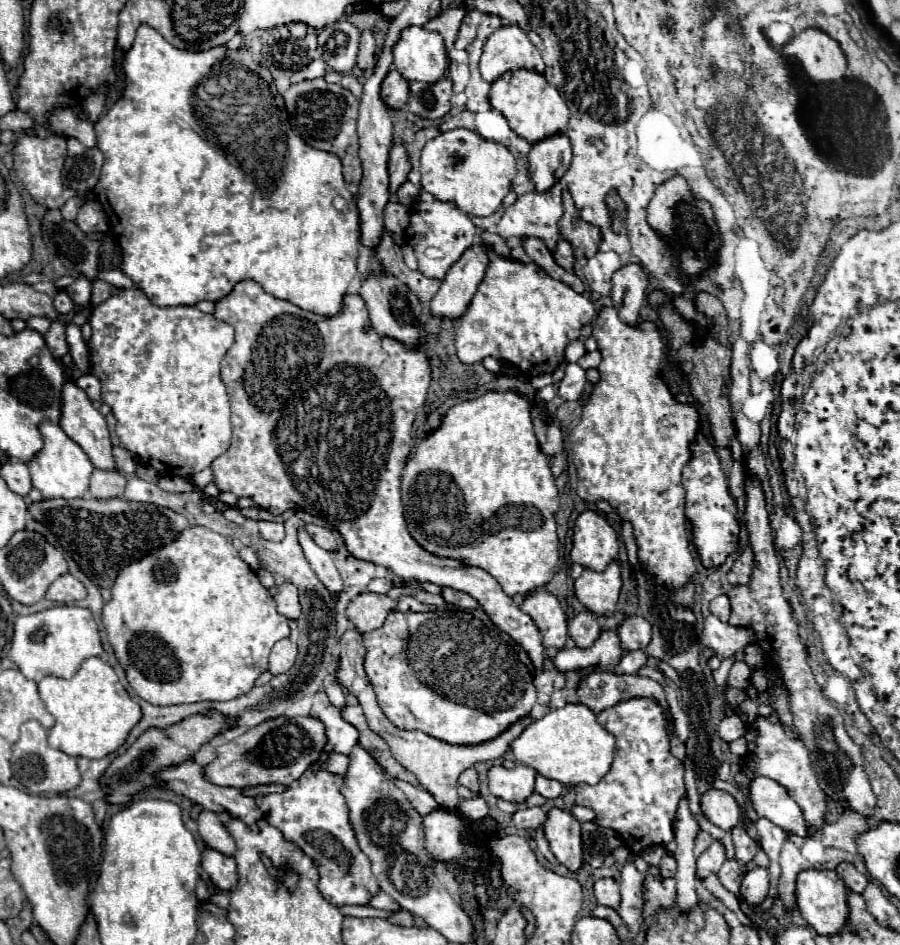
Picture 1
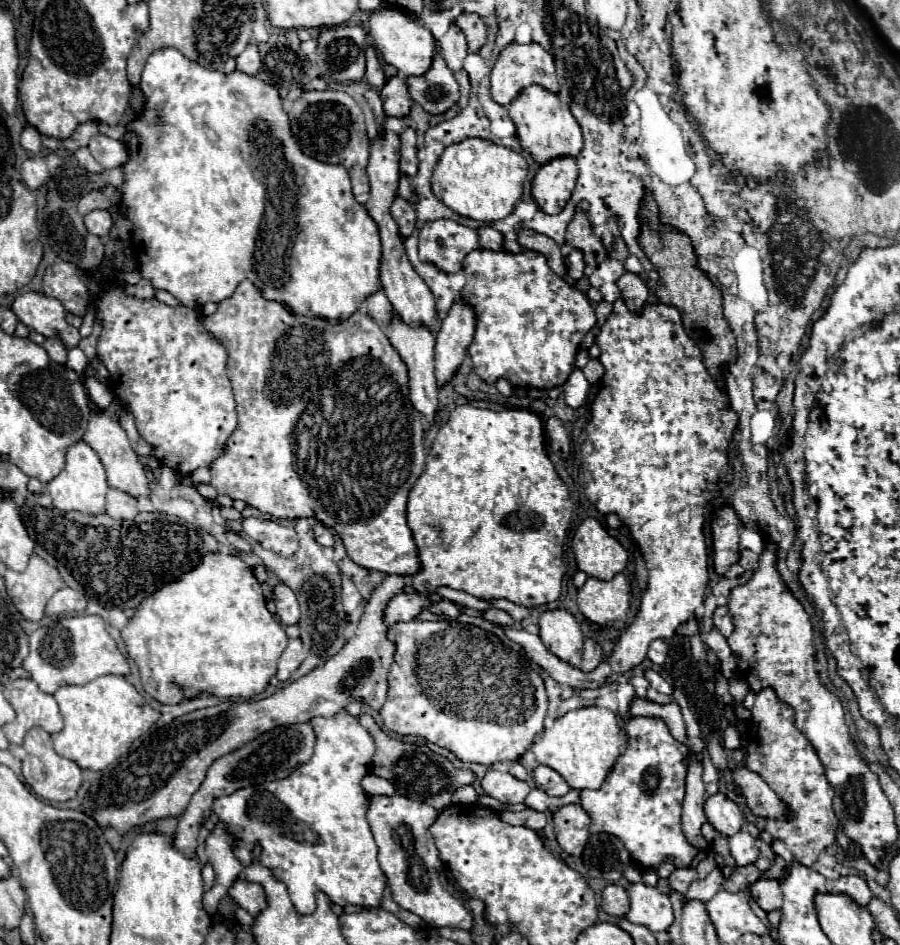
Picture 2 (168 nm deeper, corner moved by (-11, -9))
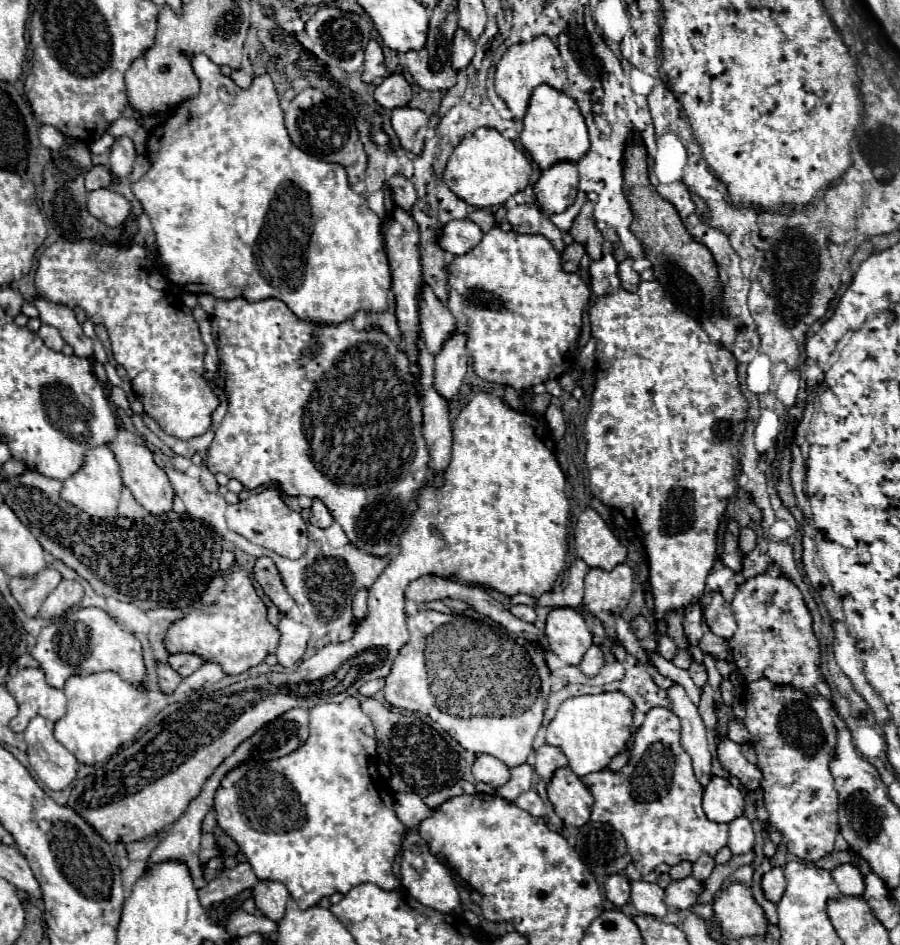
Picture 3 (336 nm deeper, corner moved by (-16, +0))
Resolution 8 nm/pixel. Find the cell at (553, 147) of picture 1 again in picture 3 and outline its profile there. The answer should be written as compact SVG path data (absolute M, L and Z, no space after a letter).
M558 162L544 170L534 186L536 204L544 214L558 214L572 206L578 192L578 172L572 162Z

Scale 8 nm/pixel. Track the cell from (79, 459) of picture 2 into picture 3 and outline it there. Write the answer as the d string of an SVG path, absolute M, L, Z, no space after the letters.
M98 446L98 448L88 450L84 466L74 476L70 476L68 480L62 482L60 498L64 498L64 502L76 506L78 510L90 514L92 518L104 520L104 518L116 516L120 492L122 492L120 466L118 466L118 462L116 462L116 458L108 446Z

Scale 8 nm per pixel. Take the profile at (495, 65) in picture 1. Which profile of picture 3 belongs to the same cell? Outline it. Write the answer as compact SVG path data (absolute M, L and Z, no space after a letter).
M536 36L530 42L520 42L516 46L510 46L496 66L496 94L508 104L508 108L516 118L524 118L532 90L540 84L550 84L560 92L566 92L568 88L564 62L560 58L556 44L548 36Z

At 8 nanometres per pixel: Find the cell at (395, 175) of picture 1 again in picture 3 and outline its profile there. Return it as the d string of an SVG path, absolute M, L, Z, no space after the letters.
M402 106L402 108L392 110L390 120L392 120L392 128L398 134L402 148L408 152L420 154L422 144L424 144L424 136L428 130L428 116L418 108Z

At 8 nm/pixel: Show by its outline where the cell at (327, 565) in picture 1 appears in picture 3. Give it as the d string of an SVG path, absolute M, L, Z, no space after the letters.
M360 590L360 592L356 594L356 598L354 598L352 608L354 608L354 618L356 618L358 622L360 622L360 620L364 620L364 618L366 618L366 614L368 614L366 598L368 598L368 592L366 592L366 590Z

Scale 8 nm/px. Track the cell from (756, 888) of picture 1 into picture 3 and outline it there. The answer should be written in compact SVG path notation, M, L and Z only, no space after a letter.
M772 868L770 872L766 872L762 876L762 890L764 890L764 896L766 900L778 904L784 890L786 890L786 878L784 878L784 870L782 868Z

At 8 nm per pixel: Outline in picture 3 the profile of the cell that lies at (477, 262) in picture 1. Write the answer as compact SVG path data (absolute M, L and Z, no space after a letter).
M456 332L434 360L434 390L452 404L458 398L468 368L466 336Z

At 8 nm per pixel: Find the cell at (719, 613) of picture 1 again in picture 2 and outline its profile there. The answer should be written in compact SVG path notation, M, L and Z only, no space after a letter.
M727 605L715 609L715 613L713 613L713 623L715 623L715 627L717 627L725 637L729 637L729 635L733 633L733 617L731 617L731 611L729 611Z

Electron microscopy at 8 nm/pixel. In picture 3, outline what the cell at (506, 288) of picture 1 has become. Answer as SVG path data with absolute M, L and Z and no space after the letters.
M494 226L482 242L468 254L454 256L448 266L448 302L460 334L466 334L466 348L474 360L472 368L486 382L506 384L516 390L528 390L540 382L556 380L574 366L576 340L582 326L582 312L590 300L590 288L576 274L562 270L562 256L538 234L504 232Z

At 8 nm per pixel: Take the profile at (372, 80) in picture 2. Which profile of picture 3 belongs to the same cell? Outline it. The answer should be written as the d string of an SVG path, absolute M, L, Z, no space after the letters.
M370 40L368 46L366 46L366 60L364 60L364 66L362 66L362 82L370 84L376 78L386 78L386 76L388 76L388 72L386 72L386 66L384 66L382 48L376 40Z

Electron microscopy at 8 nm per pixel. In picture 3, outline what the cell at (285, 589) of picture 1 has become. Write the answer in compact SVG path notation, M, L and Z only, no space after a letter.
M258 558L254 564L254 580L262 586L264 594L270 598L270 602L280 610L280 612L290 612L294 606L294 600L288 596L282 578L270 558Z

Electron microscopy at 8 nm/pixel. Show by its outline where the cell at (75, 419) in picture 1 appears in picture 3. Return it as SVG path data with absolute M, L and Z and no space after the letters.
M118 430L118 436L108 446L110 446L110 450L114 452L114 456L116 456L118 464L120 464L124 486L132 492L136 502L140 502L140 506L144 510L148 510L150 514L170 512L172 510L172 500L174 500L172 484L170 484L168 476L166 476L166 472L160 466L156 466L156 462L152 458L152 452L148 450L146 442L140 436L128 432L128 430Z

